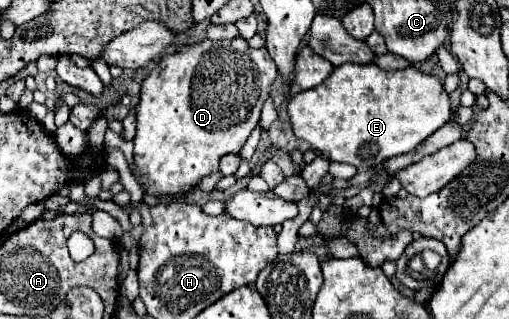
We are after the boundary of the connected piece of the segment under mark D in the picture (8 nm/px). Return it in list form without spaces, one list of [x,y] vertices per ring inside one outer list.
[[[234,37],[234,39],[222,41],[222,43],[212,43],[210,39],[206,39],[206,41],[202,41],[202,43],[184,45],[184,47],[176,49],[174,53],[168,53],[168,55],[160,57],[158,65],[148,73],[148,77],[146,77],[144,83],[142,83],[140,103],[138,103],[138,107],[136,107],[138,131],[136,131],[136,137],[134,137],[134,167],[132,167],[132,171],[136,171],[136,173],[140,175],[140,185],[144,187],[144,191],[146,191],[148,195],[160,195],[160,197],[184,193],[184,191],[196,187],[196,183],[200,181],[200,177],[218,171],[220,159],[222,159],[226,153],[240,153],[240,149],[242,149],[244,143],[248,141],[250,133],[252,133],[254,127],[258,125],[262,105],[264,105],[264,101],[270,97],[272,81],[276,79],[276,75],[278,75],[278,71],[276,71],[274,63],[268,59],[266,49],[254,49],[254,47],[250,47],[244,37]]]

